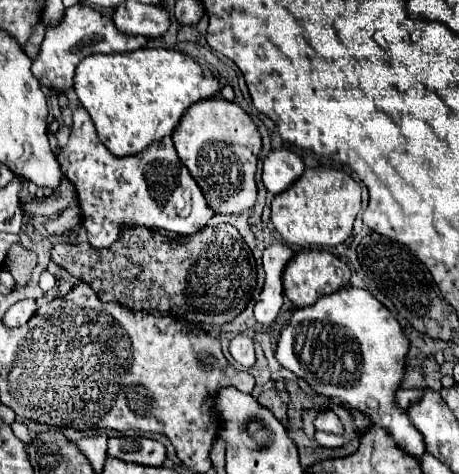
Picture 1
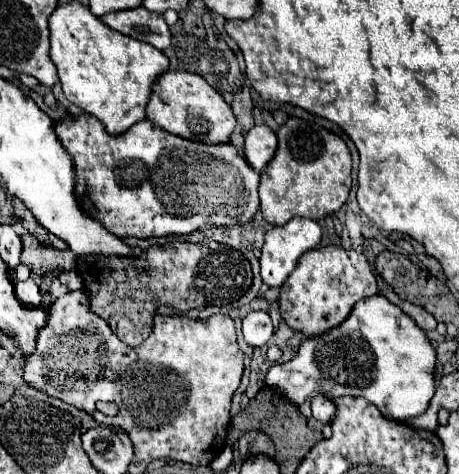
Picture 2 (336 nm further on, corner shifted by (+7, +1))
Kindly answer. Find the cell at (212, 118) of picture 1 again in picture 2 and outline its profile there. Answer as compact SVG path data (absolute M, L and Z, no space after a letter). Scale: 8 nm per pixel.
M168 70L166 74L160 74L156 78L156 84L152 86L152 94L146 104L146 118L172 134L206 144L228 142L236 126L236 118L230 106L202 76L176 70Z

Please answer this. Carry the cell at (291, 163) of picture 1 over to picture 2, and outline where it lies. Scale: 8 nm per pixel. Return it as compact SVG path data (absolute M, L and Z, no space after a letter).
M266 124L252 126L248 132L244 132L244 156L248 164L262 172L276 152L276 144L278 140L272 128L268 128Z

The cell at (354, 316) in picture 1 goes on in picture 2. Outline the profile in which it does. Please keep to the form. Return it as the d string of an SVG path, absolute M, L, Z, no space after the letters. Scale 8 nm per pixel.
M376 294L366 300L360 300L354 306L348 320L342 322L338 328L326 332L320 338L306 340L300 346L296 358L284 364L274 364L266 374L266 386L282 390L284 396L292 400L296 406L300 406L306 398L310 398L314 390L322 392L328 398L360 396L372 402L388 420L406 422L412 416L420 416L428 408L436 392L434 370L436 370L436 348L426 338L426 332L396 304L392 304L382 294Z

